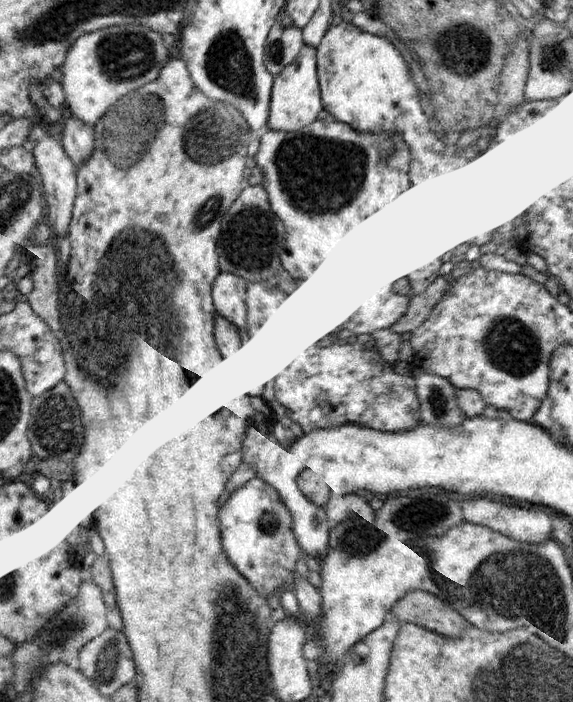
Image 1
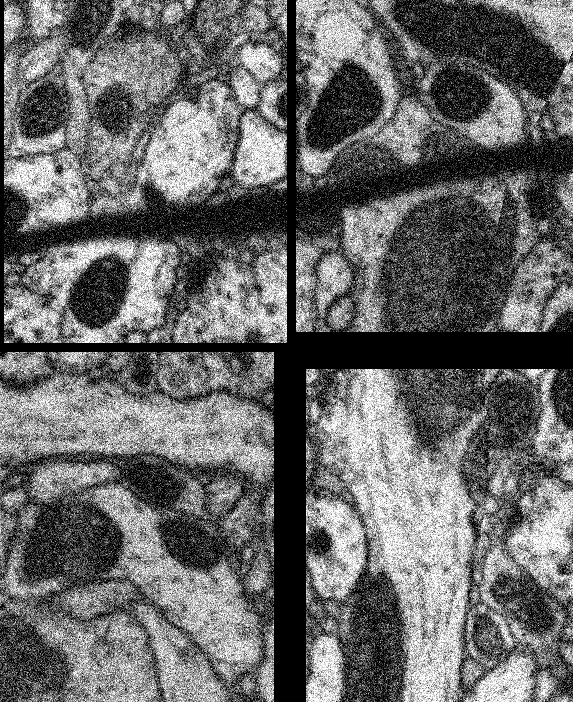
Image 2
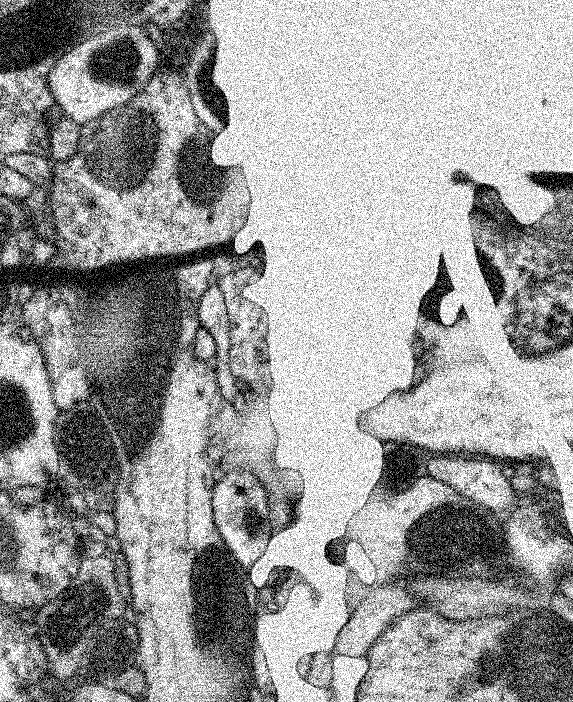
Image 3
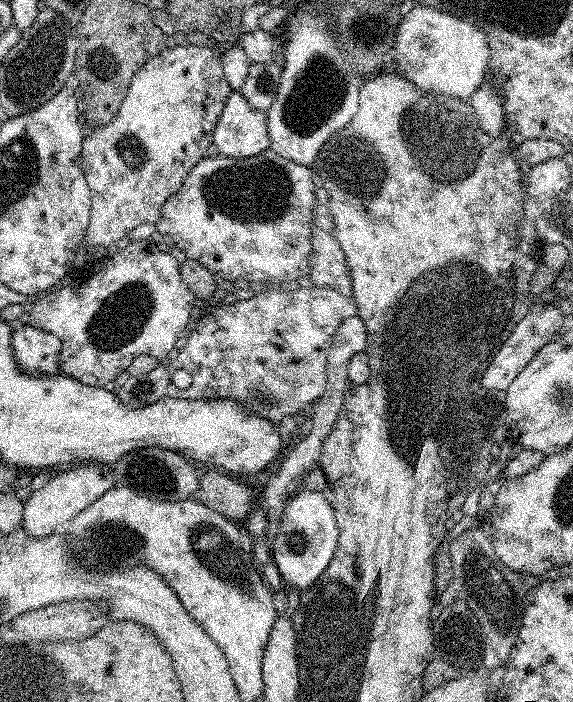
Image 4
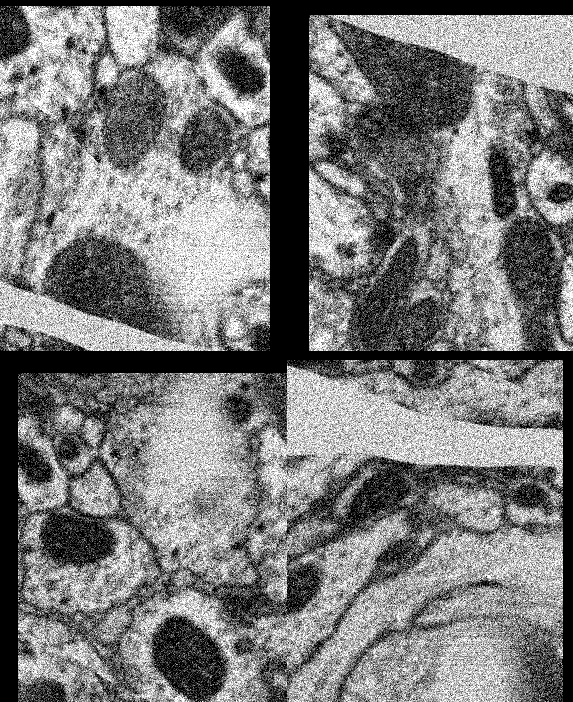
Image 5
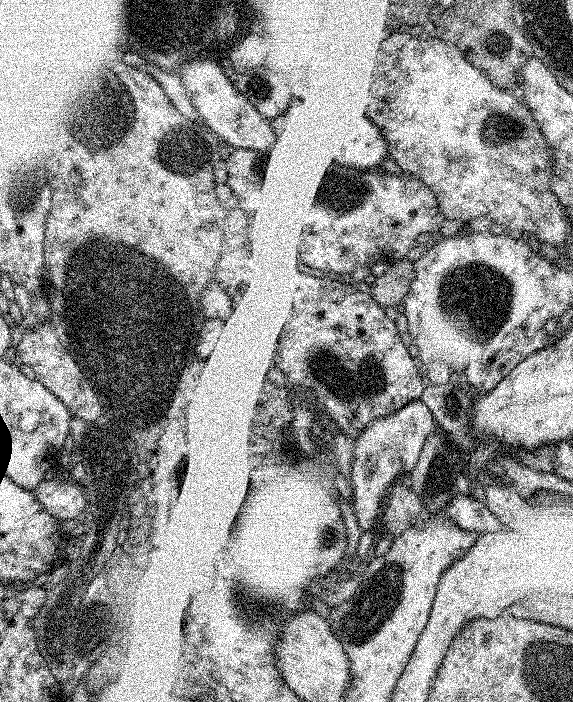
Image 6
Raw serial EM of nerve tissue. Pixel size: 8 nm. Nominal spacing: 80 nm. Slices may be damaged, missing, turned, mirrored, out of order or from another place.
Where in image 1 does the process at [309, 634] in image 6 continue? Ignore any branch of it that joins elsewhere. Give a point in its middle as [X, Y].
[291, 685]

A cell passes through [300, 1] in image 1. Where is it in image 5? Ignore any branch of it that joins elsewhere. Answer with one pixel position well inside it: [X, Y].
[66, 421]

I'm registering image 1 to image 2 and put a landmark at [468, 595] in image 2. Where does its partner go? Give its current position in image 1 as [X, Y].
[127, 624]

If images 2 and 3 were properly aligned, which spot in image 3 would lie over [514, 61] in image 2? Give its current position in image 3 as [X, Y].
[49, 37]

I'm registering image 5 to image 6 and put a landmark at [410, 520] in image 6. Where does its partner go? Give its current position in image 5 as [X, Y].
[331, 539]

